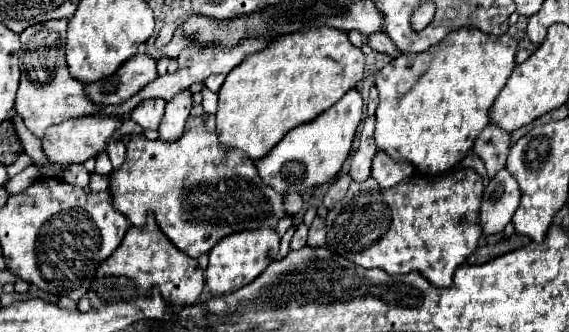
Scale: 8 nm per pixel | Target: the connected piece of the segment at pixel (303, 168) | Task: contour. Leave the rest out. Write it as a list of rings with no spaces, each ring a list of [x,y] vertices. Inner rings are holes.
[[[353,88],[337,104],[319,114],[315,120],[301,124],[293,128],[289,134],[285,134],[285,138],[269,154],[255,160],[255,166],[263,182],[279,194],[303,192],[307,188],[331,182],[339,174],[343,162],[349,156],[351,142],[361,120],[361,108],[361,94]]]

